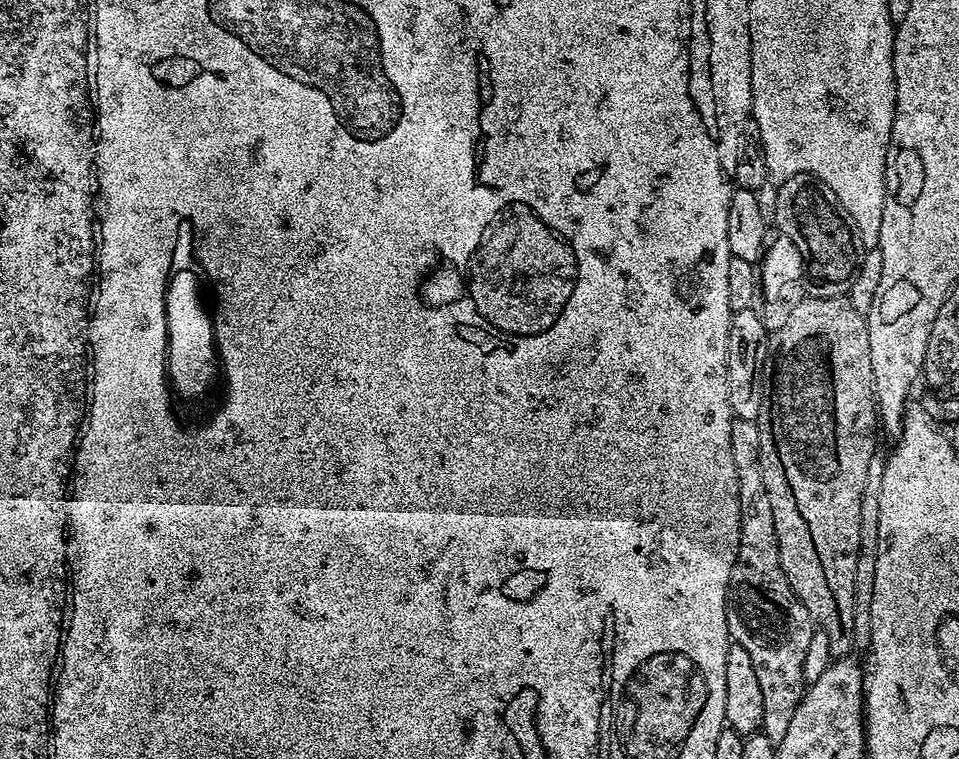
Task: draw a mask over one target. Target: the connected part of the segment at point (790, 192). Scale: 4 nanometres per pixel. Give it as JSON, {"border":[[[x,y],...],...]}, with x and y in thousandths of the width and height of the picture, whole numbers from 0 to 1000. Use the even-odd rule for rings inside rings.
{"border":[[[832,229],[810,246],[811,271],[807,291],[812,310],[824,314],[832,324],[838,347],[838,382],[853,393],[880,390],[888,377],[888,366],[897,352],[899,328],[887,290],[872,265],[872,257],[852,232]]]}

